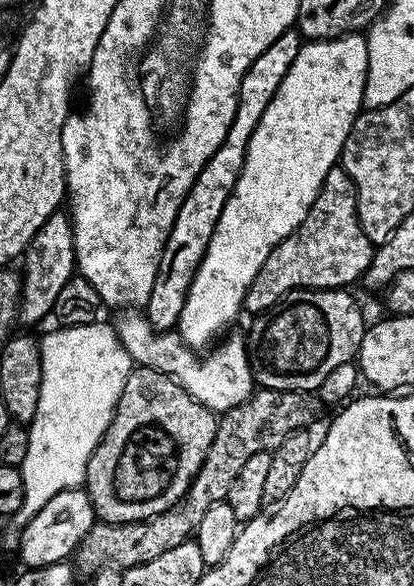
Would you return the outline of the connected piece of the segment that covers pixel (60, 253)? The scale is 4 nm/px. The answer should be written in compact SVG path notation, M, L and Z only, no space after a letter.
M57 211L50 214L46 223L38 227L34 239L30 239L23 251L23 261L18 321L21 326L36 325L44 316L47 318L51 314L62 287L66 287L66 283L70 283L70 279L77 272L72 219L67 212Z

